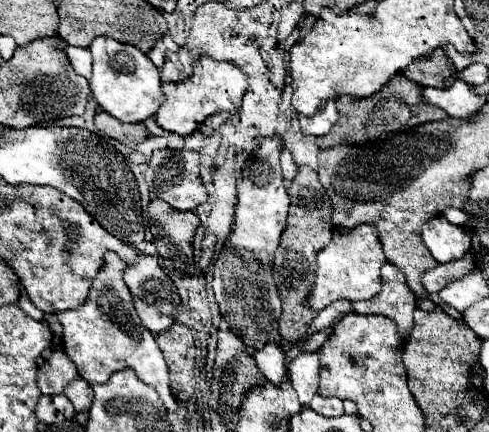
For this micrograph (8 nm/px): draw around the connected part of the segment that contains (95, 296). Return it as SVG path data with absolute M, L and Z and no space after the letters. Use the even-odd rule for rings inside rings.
M113 251L105 253L105 263L101 267L101 271L97 273L91 289L89 289L89 297L85 301L85 305L81 305L79 309L73 311L61 311L57 313L61 325L63 325L63 351L69 355L69 359L75 363L79 375L87 381L87 383L105 383L111 373L121 371L125 367L131 367L137 371L137 375L151 387L155 387L157 391L161 391L163 399L167 401L167 365L163 359L161 349L157 347L157 343L151 343L151 333L141 325L141 319L131 303L131 293L123 281L123 271L125 271L127 263L115 255Z

